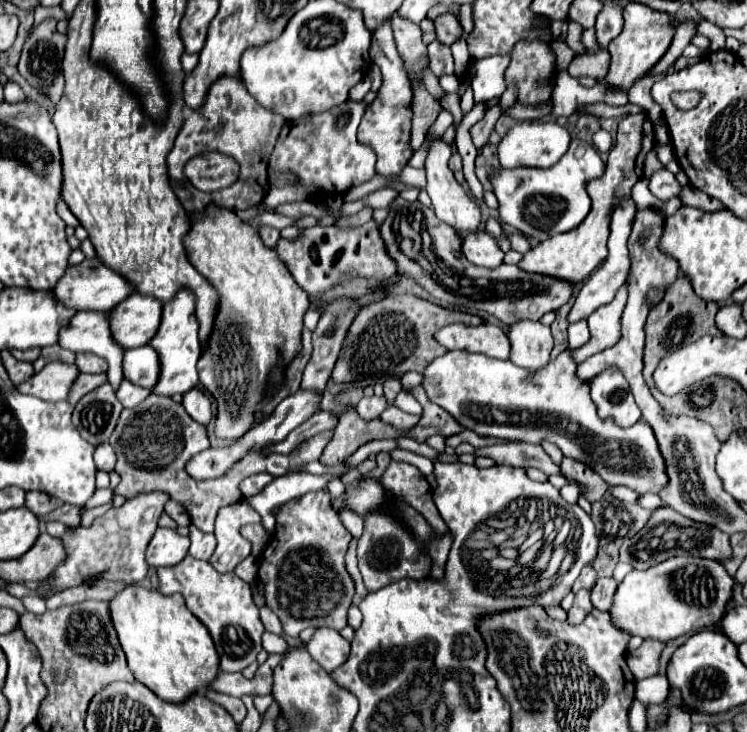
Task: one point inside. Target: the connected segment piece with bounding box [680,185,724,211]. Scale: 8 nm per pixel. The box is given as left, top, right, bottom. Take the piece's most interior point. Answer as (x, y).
(690, 195)

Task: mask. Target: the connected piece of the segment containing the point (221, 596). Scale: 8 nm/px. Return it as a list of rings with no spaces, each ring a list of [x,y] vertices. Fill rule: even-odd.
[[[186,557],[176,567],[158,569],[158,577],[160,591],[164,595],[184,595],[188,609],[206,625],[214,639],[222,671],[244,671],[256,661],[256,655],[262,651],[264,625],[246,581],[234,573],[218,573],[208,561],[194,561],[192,557]]]

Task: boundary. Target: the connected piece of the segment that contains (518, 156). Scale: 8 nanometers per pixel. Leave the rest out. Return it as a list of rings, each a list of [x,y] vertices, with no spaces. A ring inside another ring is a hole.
[[[526,121],[516,123],[498,143],[498,161],[504,169],[516,169],[516,167],[540,167],[546,169],[554,165],[568,149],[570,135],[568,131],[550,121]]]

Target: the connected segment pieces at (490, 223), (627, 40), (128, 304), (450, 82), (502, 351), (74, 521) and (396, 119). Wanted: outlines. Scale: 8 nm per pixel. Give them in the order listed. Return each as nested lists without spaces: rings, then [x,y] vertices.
[[[488,219],[486,221],[486,231],[492,233],[498,239],[498,245],[502,245],[504,251],[510,249],[510,241],[506,241],[506,235],[502,233],[502,227],[500,227],[500,221],[498,219]]]
[[[628,3],[624,7],[624,29],[618,35],[618,41],[610,43],[610,67],[604,77],[604,83],[608,87],[628,91],[638,79],[642,79],[668,51],[674,37],[674,25],[672,17],[666,13],[658,13],[652,9],[646,9],[638,3]]]
[[[134,293],[110,313],[110,325],[114,325],[114,339],[124,349],[134,349],[148,345],[156,335],[162,321],[162,301],[150,295]]]
[[[443,75],[439,78],[440,86],[448,93],[458,93],[460,82],[458,78],[452,75]]]
[[[462,323],[446,325],[434,333],[434,339],[448,351],[464,349],[464,351],[484,353],[494,359],[508,359],[510,355],[510,341],[506,333],[492,323],[482,323],[476,327]]]
[[[62,505],[54,513],[50,513],[46,517],[40,517],[40,521],[42,521],[42,525],[44,525],[46,519],[62,521],[66,525],[80,525],[80,513],[82,513],[82,507],[78,507],[78,505]]]
[[[390,17],[382,21],[374,31],[372,31],[372,47],[370,47],[370,57],[372,61],[382,69],[384,83],[378,93],[378,99],[366,109],[360,129],[358,129],[358,139],[364,145],[370,145],[376,155],[376,171],[382,175],[396,175],[402,171],[402,167],[410,161],[412,151],[410,151],[410,125],[412,125],[412,89],[408,83],[408,77],[402,69],[402,59],[398,57],[392,27],[390,27]]]

